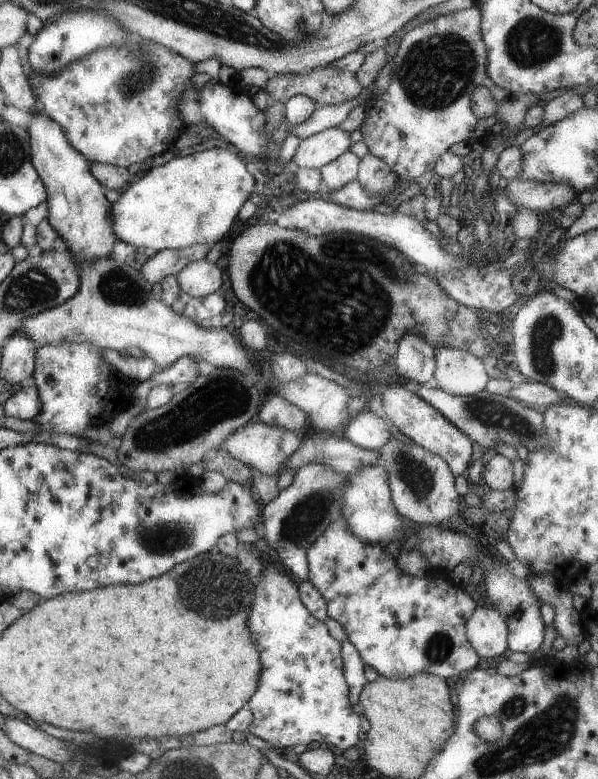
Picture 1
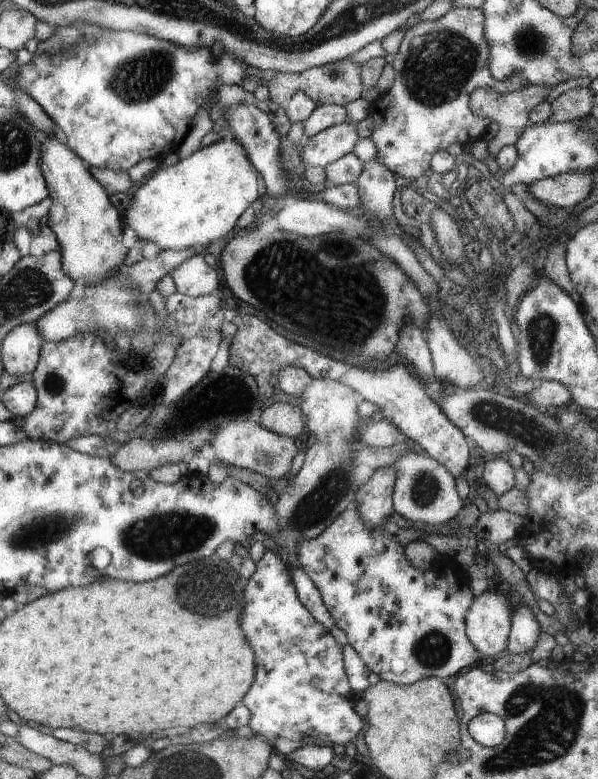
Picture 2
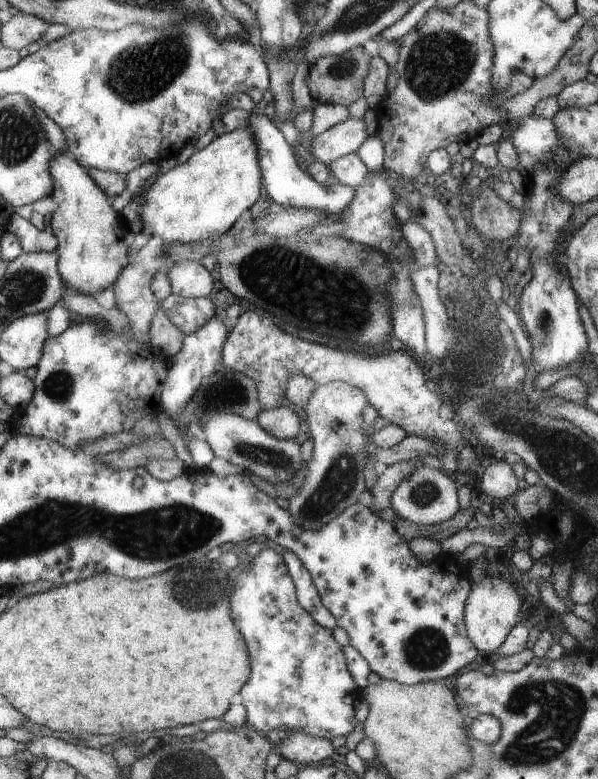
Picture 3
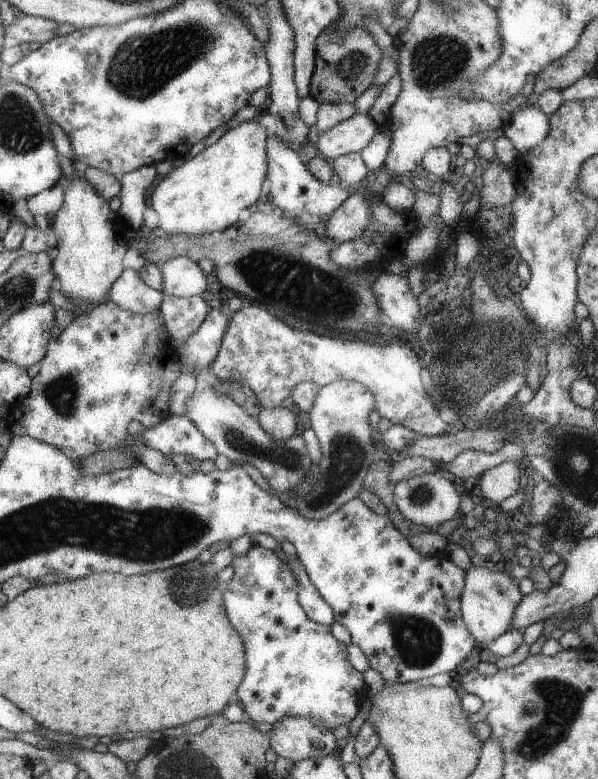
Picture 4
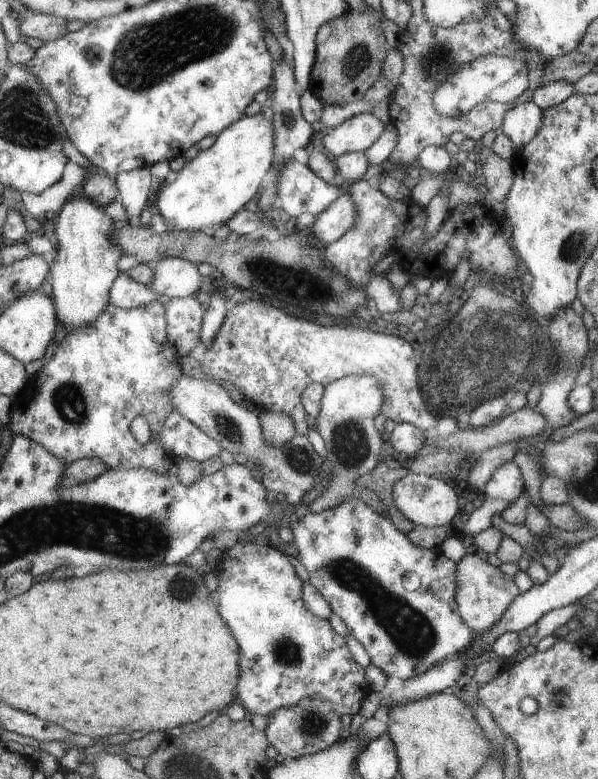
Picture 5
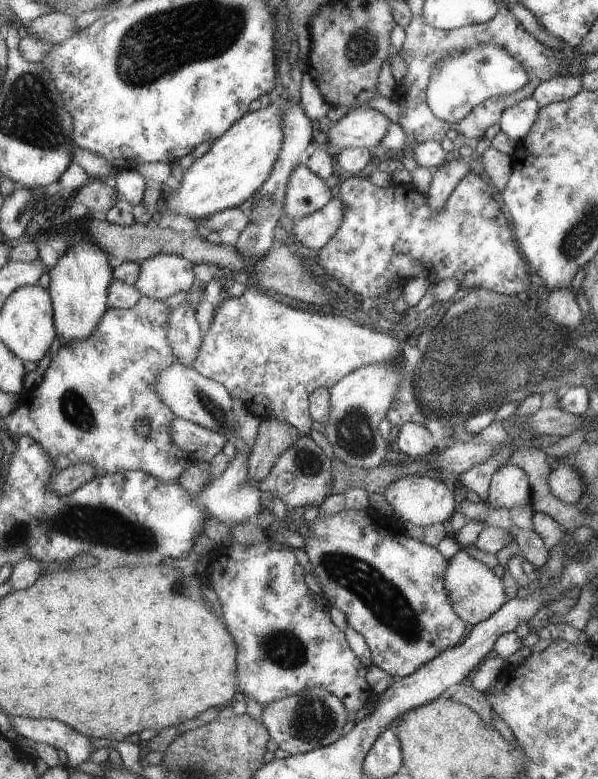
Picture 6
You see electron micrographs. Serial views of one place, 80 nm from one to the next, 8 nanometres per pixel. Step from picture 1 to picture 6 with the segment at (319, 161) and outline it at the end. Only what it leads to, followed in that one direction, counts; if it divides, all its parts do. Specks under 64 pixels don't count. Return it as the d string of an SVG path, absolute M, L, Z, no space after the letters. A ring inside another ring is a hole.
M355 107L329 125L327 142L339 150L347 147L377 150L389 123L390 120L373 107Z

